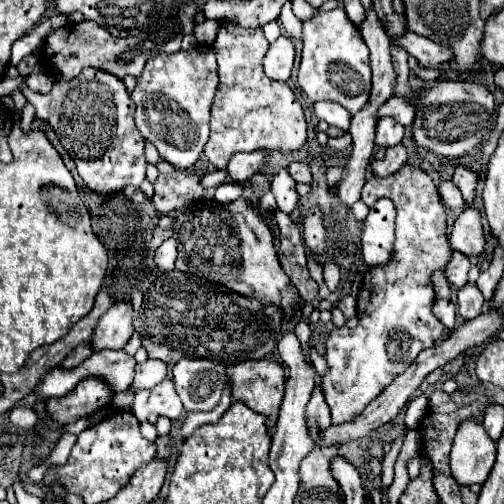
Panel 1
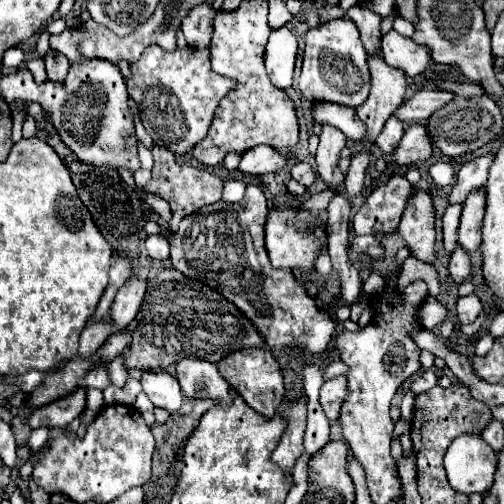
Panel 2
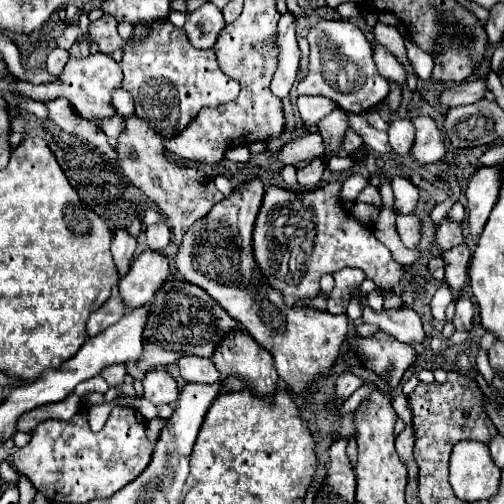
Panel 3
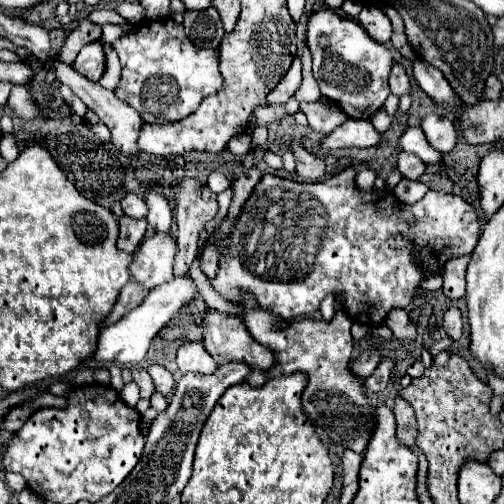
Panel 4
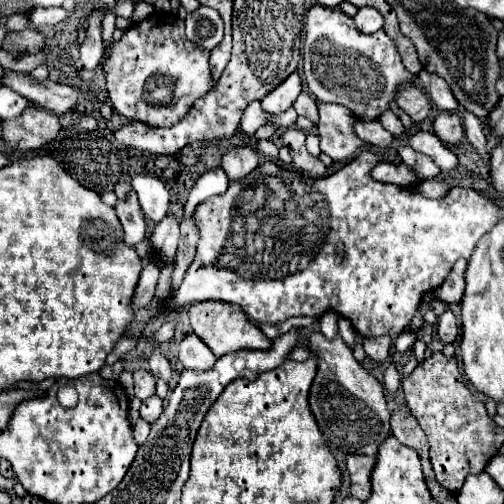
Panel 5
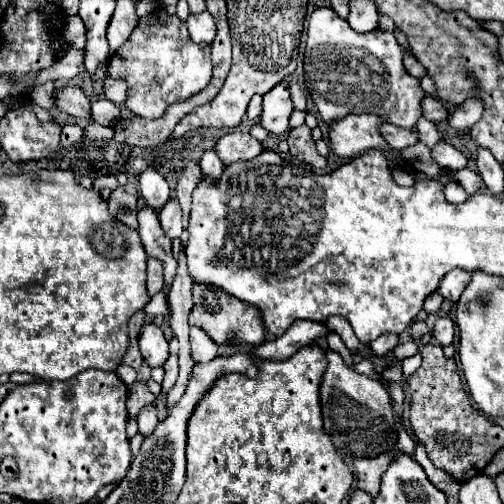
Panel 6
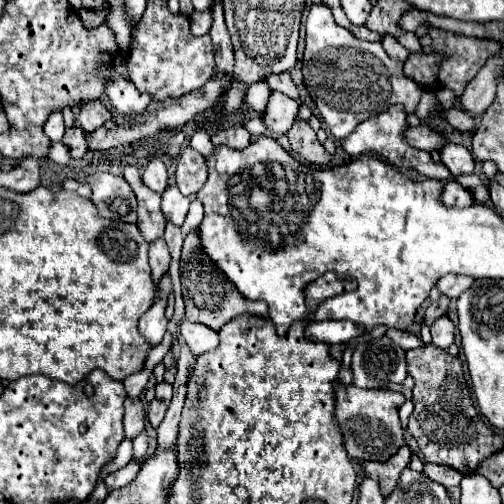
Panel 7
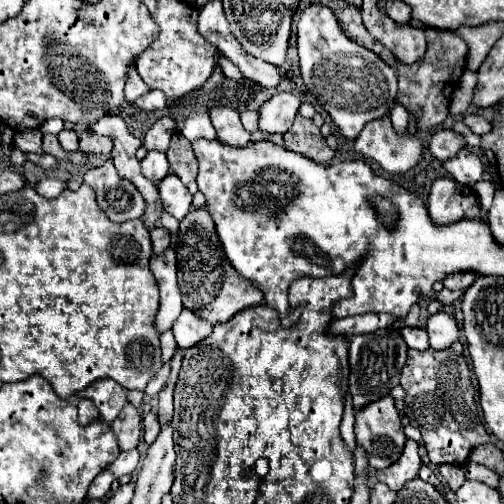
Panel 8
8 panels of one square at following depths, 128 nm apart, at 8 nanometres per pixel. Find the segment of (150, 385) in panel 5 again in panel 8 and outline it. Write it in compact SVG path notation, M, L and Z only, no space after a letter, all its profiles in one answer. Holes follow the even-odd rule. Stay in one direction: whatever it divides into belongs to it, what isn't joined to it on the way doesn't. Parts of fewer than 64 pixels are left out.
M130 402L122 408L120 416L114 420L112 430L118 438L118 446L120 450L130 450L138 446L140 434L142 434L142 418L136 406L132 406Z

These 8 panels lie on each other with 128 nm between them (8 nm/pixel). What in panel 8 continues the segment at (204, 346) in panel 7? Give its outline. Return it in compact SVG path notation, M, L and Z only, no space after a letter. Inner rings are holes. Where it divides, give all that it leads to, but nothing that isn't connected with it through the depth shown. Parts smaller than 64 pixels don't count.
M184 308L184 312L174 322L172 332L180 348L192 348L200 344L200 340L206 340L212 334L212 324L196 318L194 312Z

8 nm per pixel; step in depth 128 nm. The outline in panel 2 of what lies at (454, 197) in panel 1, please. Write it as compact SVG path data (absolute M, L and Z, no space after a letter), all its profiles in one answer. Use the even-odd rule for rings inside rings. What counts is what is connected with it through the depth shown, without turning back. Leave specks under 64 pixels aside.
M450 204L444 212L442 218L442 228L444 228L444 248L452 252L456 248L456 232L458 232L458 220L460 220L462 204Z

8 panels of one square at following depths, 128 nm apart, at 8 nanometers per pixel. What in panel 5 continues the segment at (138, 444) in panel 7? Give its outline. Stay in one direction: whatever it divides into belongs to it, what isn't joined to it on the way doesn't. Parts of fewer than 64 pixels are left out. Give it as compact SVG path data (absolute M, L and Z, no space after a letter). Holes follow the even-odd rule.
M152 396L152 398L142 402L142 406L140 406L140 418L148 420L148 422L154 422L160 414L162 414L162 400L158 396Z

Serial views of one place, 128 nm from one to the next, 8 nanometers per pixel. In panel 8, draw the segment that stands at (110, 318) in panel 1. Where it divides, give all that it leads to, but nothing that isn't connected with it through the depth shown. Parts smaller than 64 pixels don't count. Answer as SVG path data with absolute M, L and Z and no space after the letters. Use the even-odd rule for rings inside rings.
M168 174L158 184L158 190L160 190L164 210L180 222L190 212L190 204L192 204L192 194L188 192L188 188L180 182L178 176Z

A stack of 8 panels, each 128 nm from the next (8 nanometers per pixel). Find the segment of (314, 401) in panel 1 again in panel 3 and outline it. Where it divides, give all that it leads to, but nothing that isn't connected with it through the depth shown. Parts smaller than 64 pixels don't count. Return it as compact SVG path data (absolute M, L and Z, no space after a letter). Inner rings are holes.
M342 372L342 374L338 374L338 378L336 378L336 386L334 386L334 394L336 394L336 398L342 398L342 400L348 400L350 396L352 396L352 392L354 390L358 390L360 386L362 386L362 378L358 378L358 376L352 376L352 374L348 374L348 372Z

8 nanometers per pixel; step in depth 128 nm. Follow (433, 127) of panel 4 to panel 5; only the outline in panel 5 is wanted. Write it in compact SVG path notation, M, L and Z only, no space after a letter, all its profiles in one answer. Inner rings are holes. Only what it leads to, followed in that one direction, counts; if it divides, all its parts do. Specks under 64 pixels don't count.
M442 112L434 118L434 134L446 144L446 146L456 146L464 138L462 130L462 118L456 112Z

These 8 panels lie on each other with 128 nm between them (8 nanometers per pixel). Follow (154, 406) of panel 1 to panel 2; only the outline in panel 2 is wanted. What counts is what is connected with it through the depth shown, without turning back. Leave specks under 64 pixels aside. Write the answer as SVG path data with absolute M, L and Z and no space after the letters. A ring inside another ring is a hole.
M148 372L142 376L142 388L150 402L168 412L178 412L182 406L182 390L174 376L168 372Z

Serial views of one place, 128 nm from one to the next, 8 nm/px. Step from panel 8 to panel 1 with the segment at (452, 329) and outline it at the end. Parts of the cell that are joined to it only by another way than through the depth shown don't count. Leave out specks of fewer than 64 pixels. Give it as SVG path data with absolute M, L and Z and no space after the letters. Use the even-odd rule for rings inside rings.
M466 284L464 288L458 290L456 296L458 296L458 312L464 320L472 320L482 312L484 296L476 284Z

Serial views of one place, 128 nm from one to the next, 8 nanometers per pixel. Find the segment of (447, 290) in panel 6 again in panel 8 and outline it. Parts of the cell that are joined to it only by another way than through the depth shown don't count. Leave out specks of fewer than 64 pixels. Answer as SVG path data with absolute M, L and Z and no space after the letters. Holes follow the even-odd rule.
M462 272L462 274L450 274L444 278L444 288L448 290L466 290L474 282L476 274L472 272Z

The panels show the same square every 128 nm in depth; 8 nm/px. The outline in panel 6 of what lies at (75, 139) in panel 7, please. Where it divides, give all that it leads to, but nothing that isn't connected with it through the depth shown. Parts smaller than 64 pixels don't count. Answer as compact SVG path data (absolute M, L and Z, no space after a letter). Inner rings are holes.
M90 122L84 128L84 140L100 140L100 138L112 138L112 136L114 136L114 130L100 126L98 122Z

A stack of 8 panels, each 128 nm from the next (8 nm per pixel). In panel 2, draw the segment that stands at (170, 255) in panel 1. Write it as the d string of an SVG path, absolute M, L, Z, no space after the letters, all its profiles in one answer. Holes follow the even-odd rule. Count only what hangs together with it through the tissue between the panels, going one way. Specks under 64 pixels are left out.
M154 234L154 236L146 238L146 250L148 250L150 258L154 258L158 262L166 262L170 258L170 244L160 234Z

